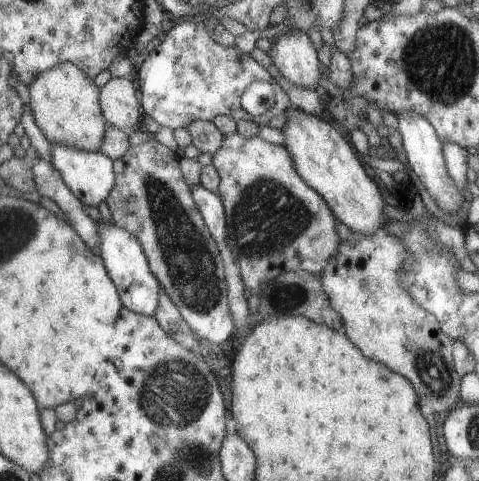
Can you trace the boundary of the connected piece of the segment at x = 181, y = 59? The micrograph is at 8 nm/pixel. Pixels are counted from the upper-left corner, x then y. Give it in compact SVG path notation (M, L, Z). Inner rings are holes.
M181 19L170 30L165 33L165 38L155 50L149 53L147 58L141 64L141 68L136 73L137 82L139 83L139 92L141 93L141 111L150 116L161 127L187 128L189 122L198 120L211 121L218 115L229 116L233 121L245 120L253 123L266 122L273 116L280 115L289 106L289 98L285 96L285 92L279 88L279 84L269 76L265 67L260 66L250 54L241 52L235 45L231 47L220 46L217 42L213 42L207 35L204 20ZM263 80L273 88L274 102L273 106L263 112L261 115L250 116L241 106L239 106L239 98L243 94L243 90L249 84Z

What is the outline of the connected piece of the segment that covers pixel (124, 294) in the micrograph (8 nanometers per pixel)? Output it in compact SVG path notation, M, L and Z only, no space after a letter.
M101 218L95 220L99 226L99 236L101 236L101 256L113 282L116 283L120 291L121 301L124 307L129 308L133 313L152 316L155 313L159 299L159 289L156 280L147 270L147 260L143 255L140 243L131 234L131 230L121 228L117 222L110 220L103 222Z

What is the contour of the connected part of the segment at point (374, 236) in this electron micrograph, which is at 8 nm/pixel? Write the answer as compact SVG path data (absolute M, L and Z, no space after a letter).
M351 230L349 239L340 241L337 253L329 258L317 278L320 278L328 302L343 320L341 333L360 348L365 359L381 362L389 370L407 378L420 395L425 414L437 421L463 402L460 396L461 374L457 374L457 362L453 362L453 338L448 338L440 330L439 320L417 306L400 285L399 273L408 261L409 252L395 236L382 231L361 234Z

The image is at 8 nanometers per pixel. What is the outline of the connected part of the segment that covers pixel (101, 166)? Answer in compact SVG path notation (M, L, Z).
M49 142L49 148L53 152L51 163L61 172L63 181L71 188L71 191L83 202L85 206L97 207L101 202L107 203L109 194L112 194L113 186L116 186L116 171L114 161L100 152L92 152L77 148L77 146L67 146L61 142Z

